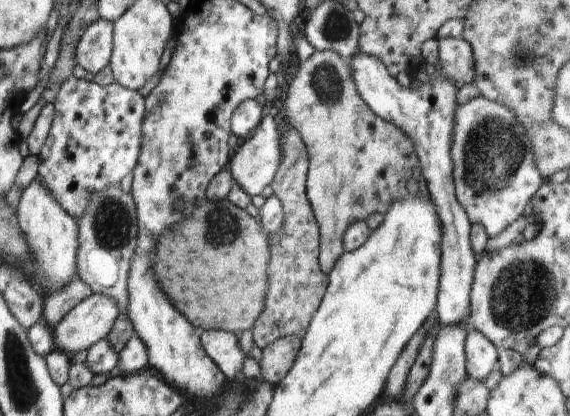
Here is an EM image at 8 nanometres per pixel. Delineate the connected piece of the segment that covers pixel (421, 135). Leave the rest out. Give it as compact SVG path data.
M358 52L348 61L351 78L357 87L358 95L366 105L384 121L401 127L412 140L426 181L429 196L435 205L441 225L440 281L435 309L436 319L442 326L454 325L467 319L477 258L471 248L471 221L455 196L453 163L450 146L453 138L454 114L458 107L458 90L452 81L443 76L443 71L431 71L432 81L420 87L404 88L388 73L384 64L374 56Z

